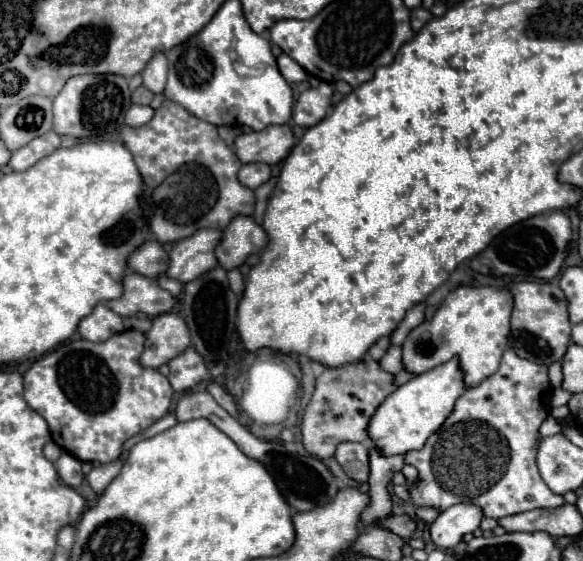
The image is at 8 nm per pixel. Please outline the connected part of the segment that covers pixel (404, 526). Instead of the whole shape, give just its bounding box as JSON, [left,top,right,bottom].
[382,516,416,542]

